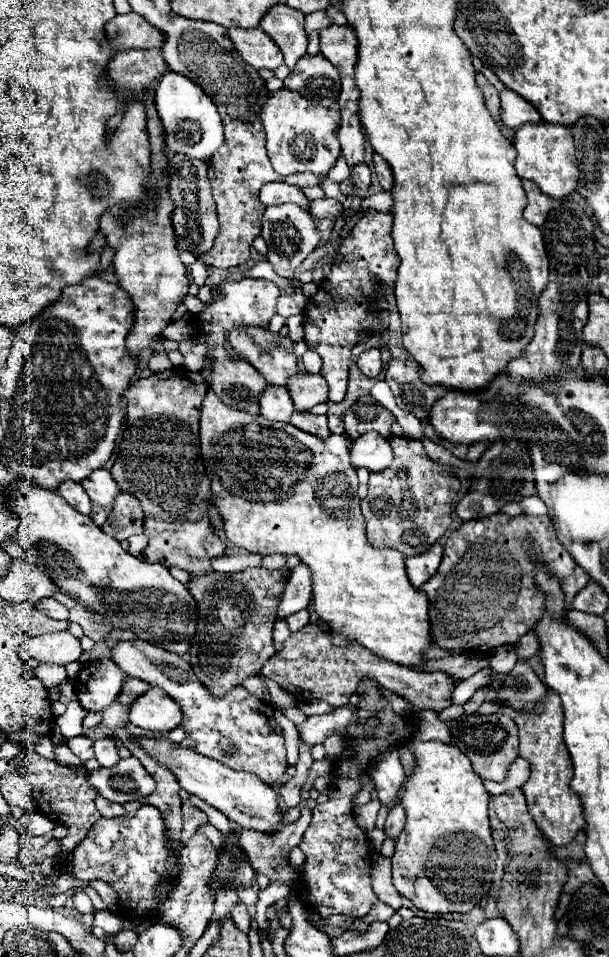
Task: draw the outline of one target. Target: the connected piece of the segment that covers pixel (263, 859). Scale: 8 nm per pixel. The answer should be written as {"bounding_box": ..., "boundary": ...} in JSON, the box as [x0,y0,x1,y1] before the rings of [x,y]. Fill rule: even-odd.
{"bounding_box":[236,804,312,884],"boundary":[[[304,804],[302,806],[302,814],[296,822],[284,826],[280,832],[274,832],[274,834],[264,834],[264,832],[256,832],[256,830],[248,830],[248,828],[240,828],[236,826],[236,832],[240,834],[240,846],[244,846],[244,850],[248,850],[248,858],[252,860],[252,868],[258,872],[258,874],[264,874],[270,882],[284,882],[284,884],[296,884],[300,880],[300,874],[298,870],[290,864],[290,850],[294,846],[300,844],[302,840],[302,834],[304,830],[308,828],[310,824],[310,814],[312,810]]]}

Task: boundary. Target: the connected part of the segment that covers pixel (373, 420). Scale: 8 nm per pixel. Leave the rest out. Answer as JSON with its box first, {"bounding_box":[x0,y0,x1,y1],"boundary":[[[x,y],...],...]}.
{"bounding_box":[344,396,394,440],"boundary":[[[370,396],[354,402],[344,414],[344,430],[350,440],[358,440],[362,434],[372,430],[384,438],[390,438],[390,428],[394,422],[394,414]]]}

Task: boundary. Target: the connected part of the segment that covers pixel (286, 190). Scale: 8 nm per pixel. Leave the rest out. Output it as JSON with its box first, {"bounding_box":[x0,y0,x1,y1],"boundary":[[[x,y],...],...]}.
{"bounding_box":[260,182,310,210],"boundary":[[[268,182],[260,188],[260,200],[266,206],[272,204],[284,204],[284,202],[294,202],[304,210],[310,210],[310,198],[302,192],[302,188],[286,184],[286,182]]]}

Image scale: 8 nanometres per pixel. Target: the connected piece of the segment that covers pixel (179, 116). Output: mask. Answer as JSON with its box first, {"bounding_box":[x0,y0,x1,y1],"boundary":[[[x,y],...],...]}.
{"bounding_box":[154,70,224,160],"boundary":[[[168,70],[158,82],[154,92],[154,104],[164,126],[164,140],[168,150],[192,154],[194,148],[194,158],[208,160],[208,156],[212,156],[216,148],[224,142],[224,130],[216,104],[190,78]]]}

